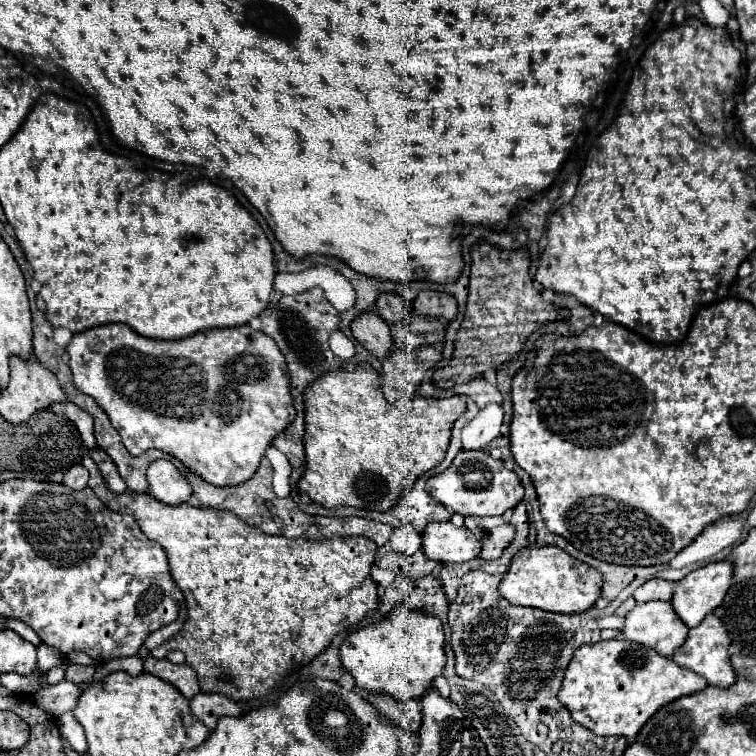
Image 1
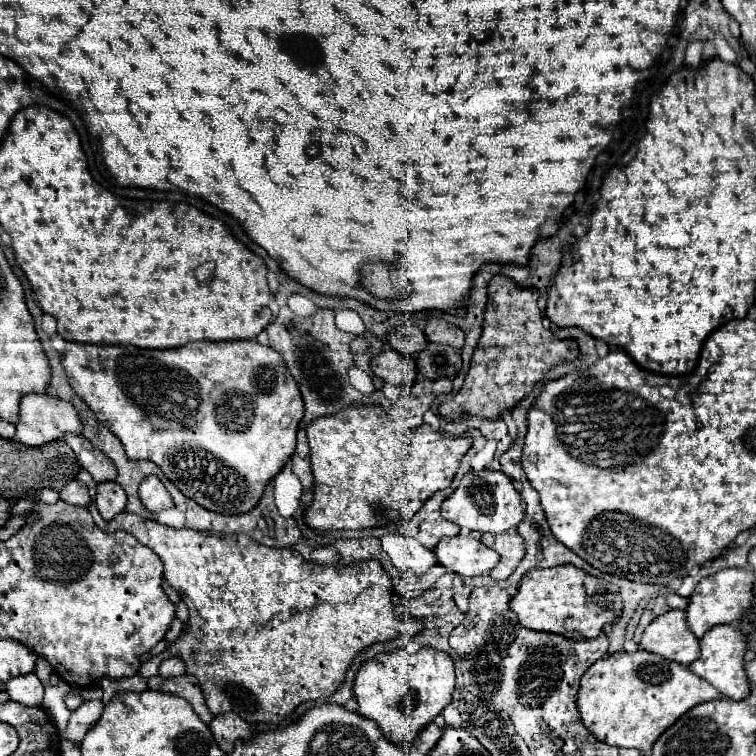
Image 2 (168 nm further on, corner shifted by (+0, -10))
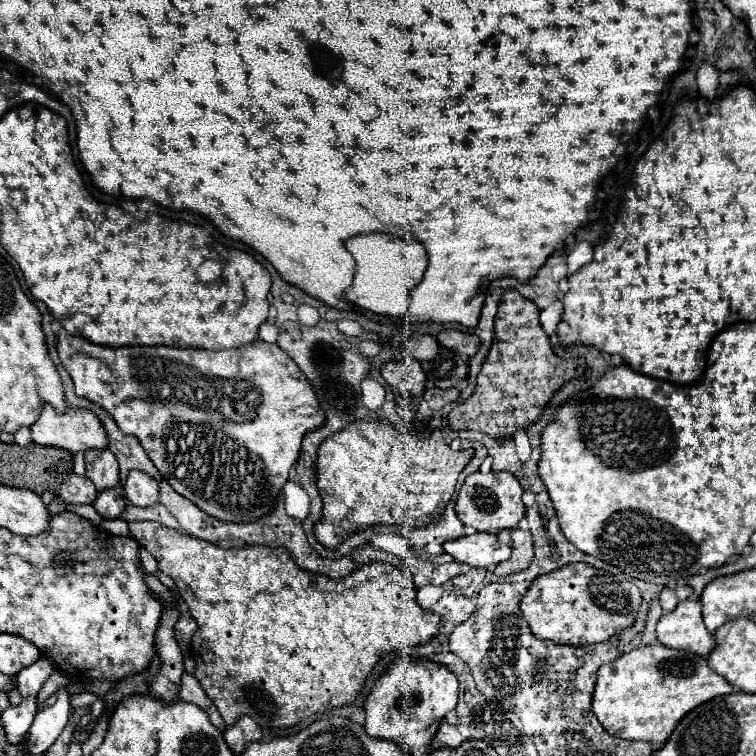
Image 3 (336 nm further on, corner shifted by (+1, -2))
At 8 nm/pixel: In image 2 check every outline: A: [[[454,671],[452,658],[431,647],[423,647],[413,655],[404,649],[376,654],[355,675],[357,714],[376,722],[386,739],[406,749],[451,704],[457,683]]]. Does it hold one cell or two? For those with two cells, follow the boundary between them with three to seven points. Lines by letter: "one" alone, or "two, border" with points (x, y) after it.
A: one

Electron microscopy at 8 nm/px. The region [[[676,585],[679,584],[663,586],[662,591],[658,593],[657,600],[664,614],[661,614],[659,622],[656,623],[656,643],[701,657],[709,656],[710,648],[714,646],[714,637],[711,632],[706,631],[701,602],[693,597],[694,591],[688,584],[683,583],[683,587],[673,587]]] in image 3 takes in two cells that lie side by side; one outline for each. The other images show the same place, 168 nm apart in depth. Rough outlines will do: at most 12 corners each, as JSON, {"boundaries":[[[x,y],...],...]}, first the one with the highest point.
{"boundaries":[[[688,584],[663,586],[657,600],[664,613],[675,609],[680,601],[693,597]],[[692,597],[656,623],[656,643],[701,657],[714,637]]]}

